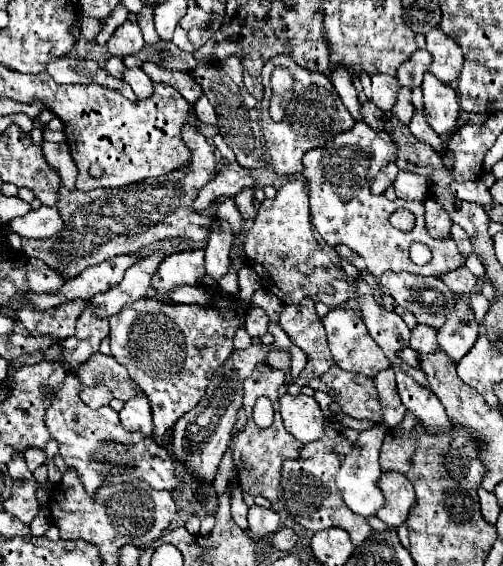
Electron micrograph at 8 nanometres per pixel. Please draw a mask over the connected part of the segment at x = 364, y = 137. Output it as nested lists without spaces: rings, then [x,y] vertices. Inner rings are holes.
[[[357,122],[351,128],[351,132],[341,132],[339,136],[335,136],[335,140],[331,140],[323,148],[307,152],[307,156],[303,156],[303,176],[309,188],[311,222],[315,230],[329,246],[345,244],[359,256],[363,256],[363,260],[367,262],[367,270],[377,278],[385,270],[411,272],[421,276],[439,276],[443,272],[451,272],[463,266],[463,256],[459,254],[453,238],[435,240],[427,236],[427,230],[423,230],[423,202],[407,202],[407,200],[389,202],[385,196],[371,196],[369,186],[373,176],[389,162],[395,162],[395,156],[397,156],[395,140],[383,130],[381,132],[373,130],[365,122]],[[397,208],[405,208],[415,216],[415,228],[411,232],[401,232],[389,224],[389,216]],[[413,242],[421,242],[431,250],[433,258],[429,264],[417,266],[411,262],[409,246]]]

